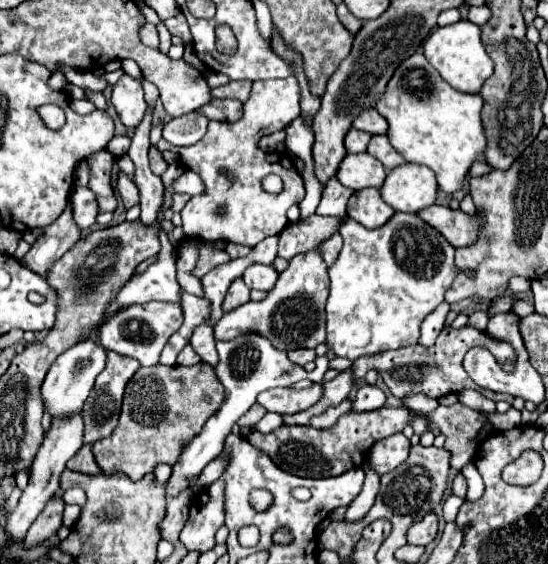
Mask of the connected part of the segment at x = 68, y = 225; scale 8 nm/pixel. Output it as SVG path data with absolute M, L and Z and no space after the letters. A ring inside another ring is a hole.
M67 207L55 223L45 227L45 235L37 239L31 251L23 257L23 265L47 279L49 269L55 265L55 261L61 259L61 255L65 255L79 237L81 233L73 223L71 207Z

